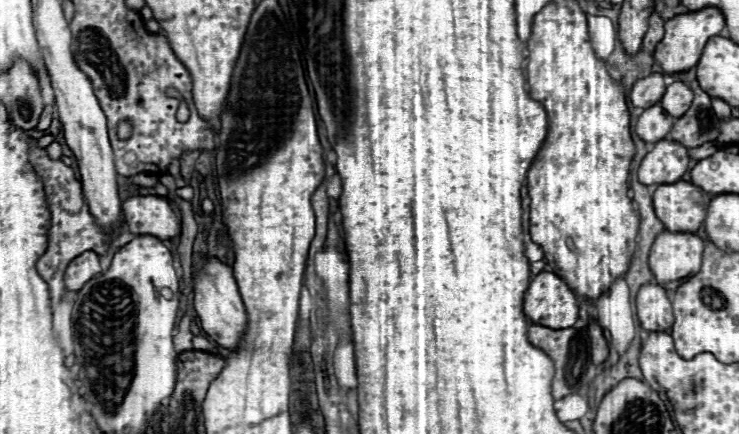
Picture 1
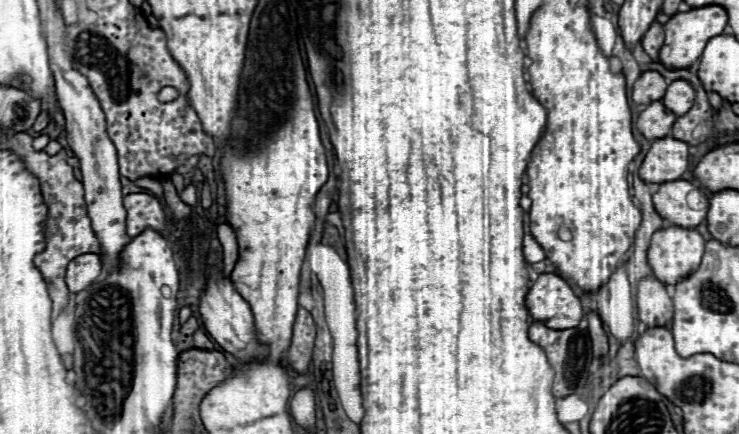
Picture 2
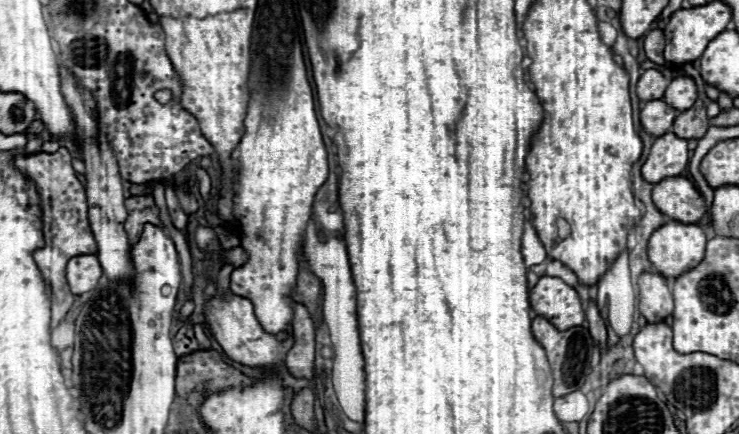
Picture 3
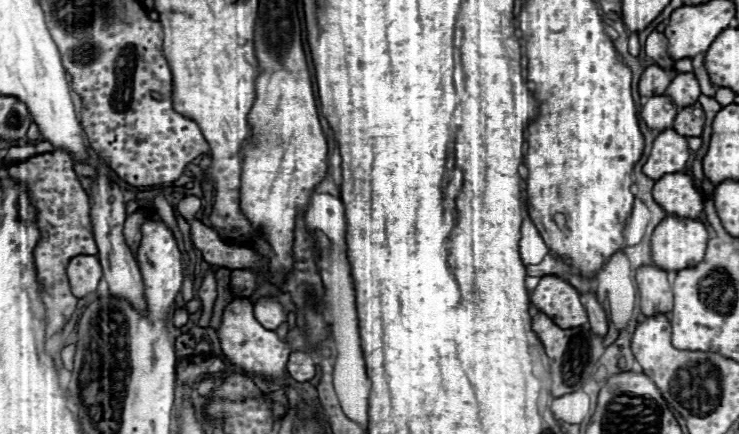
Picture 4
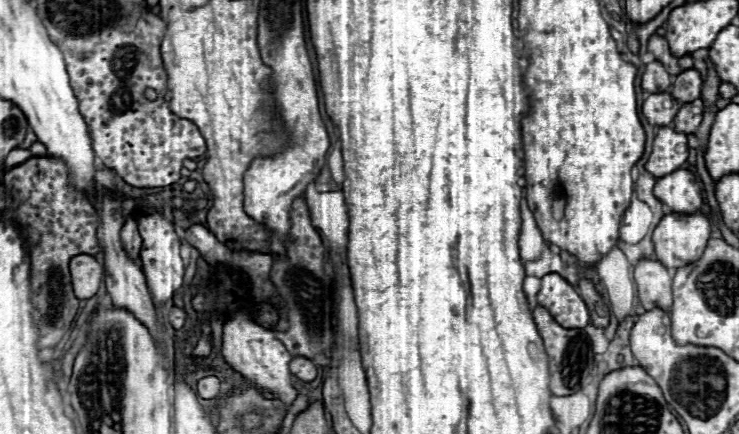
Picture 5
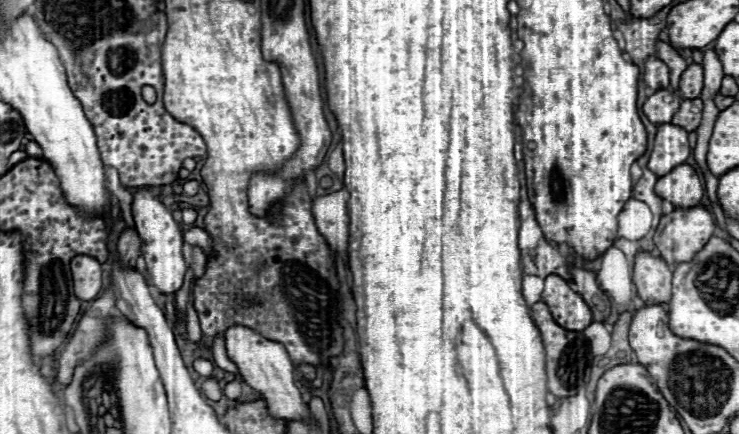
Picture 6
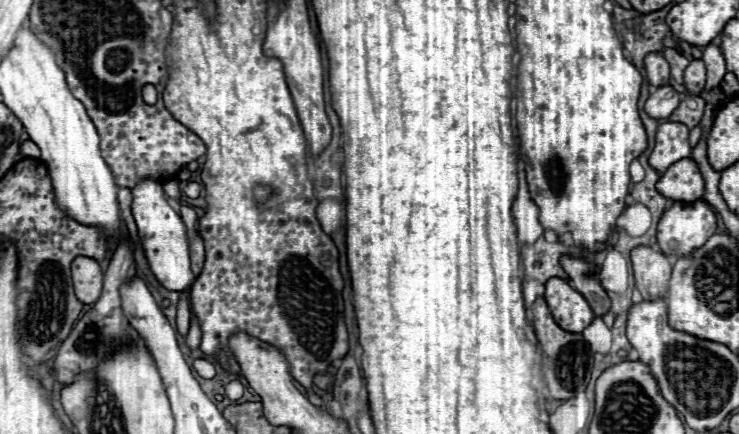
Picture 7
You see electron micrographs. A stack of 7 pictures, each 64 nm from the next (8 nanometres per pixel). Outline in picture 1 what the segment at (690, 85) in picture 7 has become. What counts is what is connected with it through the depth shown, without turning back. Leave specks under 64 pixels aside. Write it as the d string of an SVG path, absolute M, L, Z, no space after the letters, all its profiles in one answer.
M674 82L666 88L666 94L662 96L660 104L670 116L680 118L680 116L684 116L684 112L688 112L688 108L692 104L692 96L694 96L692 90L684 82Z

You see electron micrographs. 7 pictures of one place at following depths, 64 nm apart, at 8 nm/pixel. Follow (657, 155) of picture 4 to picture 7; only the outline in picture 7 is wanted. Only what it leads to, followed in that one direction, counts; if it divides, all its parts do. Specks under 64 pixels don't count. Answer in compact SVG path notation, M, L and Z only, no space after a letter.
M664 122L656 132L656 148L650 154L650 166L666 172L674 162L688 158L692 148L688 144L688 128L680 122Z

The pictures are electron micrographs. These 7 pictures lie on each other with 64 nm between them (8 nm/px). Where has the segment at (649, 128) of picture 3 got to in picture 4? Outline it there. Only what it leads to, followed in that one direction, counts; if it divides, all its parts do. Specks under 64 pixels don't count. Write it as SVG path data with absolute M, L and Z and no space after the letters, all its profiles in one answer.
M650 96L640 110L640 116L648 124L648 128L666 130L672 126L676 112L678 112L678 106L672 104L668 96Z

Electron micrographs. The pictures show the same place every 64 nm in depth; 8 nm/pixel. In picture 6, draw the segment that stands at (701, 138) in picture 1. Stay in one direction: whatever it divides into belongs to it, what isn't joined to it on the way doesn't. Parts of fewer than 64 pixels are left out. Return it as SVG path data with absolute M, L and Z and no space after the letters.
M694 98L694 100L684 100L678 108L678 112L672 118L672 124L686 128L688 132L696 130L700 126L700 118L702 118L702 100Z

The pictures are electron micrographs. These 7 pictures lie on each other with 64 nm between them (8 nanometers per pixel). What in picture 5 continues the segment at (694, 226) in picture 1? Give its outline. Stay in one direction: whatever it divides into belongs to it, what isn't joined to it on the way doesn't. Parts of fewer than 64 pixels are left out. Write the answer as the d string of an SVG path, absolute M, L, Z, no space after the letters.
M674 170L658 178L654 186L654 196L668 204L674 212L692 214L702 206L702 188L690 170Z

